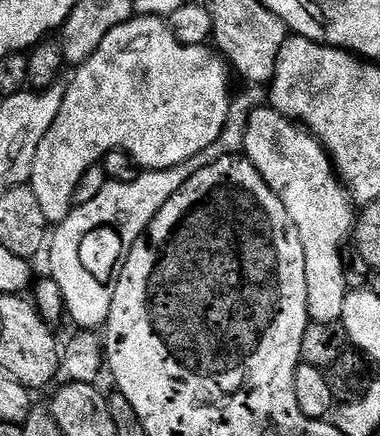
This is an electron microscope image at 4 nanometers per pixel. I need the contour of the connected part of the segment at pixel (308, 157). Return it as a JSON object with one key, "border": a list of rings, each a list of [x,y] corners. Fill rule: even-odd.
{"border":[[[261,106],[248,115],[243,155],[265,182],[279,191],[286,214],[290,214],[294,226],[298,226],[298,238],[302,238],[302,250],[306,250],[309,317],[318,322],[339,321],[350,291],[340,247],[347,240],[349,243],[358,212],[328,152],[304,125],[278,114],[271,106]]]}

